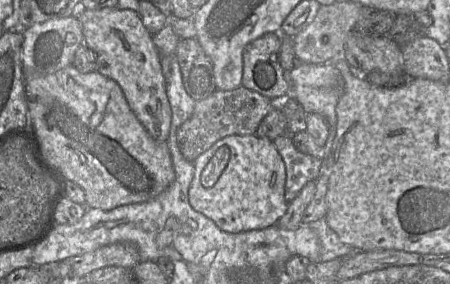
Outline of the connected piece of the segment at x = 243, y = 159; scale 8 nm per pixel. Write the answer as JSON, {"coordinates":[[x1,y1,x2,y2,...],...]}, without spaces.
{"coordinates":[[230,135,215,142,208,150,193,161,194,174,188,199,192,208,208,217,223,231,263,229,275,225,288,207,285,200,286,168,273,141,266,137,253,135]]}

